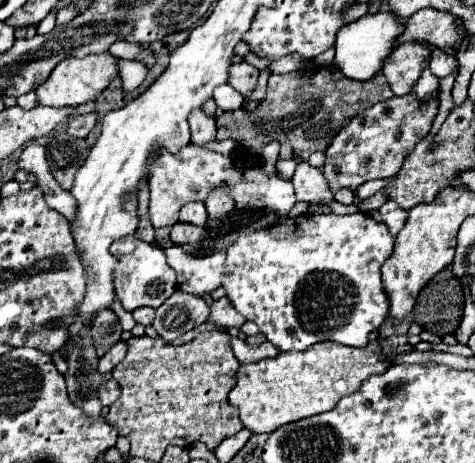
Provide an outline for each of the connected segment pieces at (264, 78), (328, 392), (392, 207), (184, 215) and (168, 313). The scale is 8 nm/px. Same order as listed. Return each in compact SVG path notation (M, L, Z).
M268 69L260 73L255 91L253 91L253 93L247 99L259 102L265 98L269 76L270 72Z
M371 335L369 337L369 345L365 349L361 347L347 347L347 345L339 345L339 343L315 343L311 345L307 351L291 351L291 353L279 353L277 357L267 357L261 359L257 363L243 363L237 371L237 383L229 393L229 403L239 407L241 413L241 421L243 425L253 431L253 433L271 433L281 425L299 421L303 417L311 417L317 413L323 413L331 407L335 407L335 403L345 397L351 395L359 389L359 385L369 379L371 375L383 373L387 367L383 367L383 353L381 347L377 343L377 337Z
M387 201L387 203L379 209L379 213L381 213L383 223L387 225L389 233L391 233L393 237L397 237L397 233L403 229L403 225L405 225L405 221L407 221L407 211L403 211L397 203Z
M189 201L183 205L179 213L179 221L185 223L195 223L195 225L205 225L207 223L207 211L203 201Z
M177 289L171 299L155 309L155 319L151 325L165 341L173 341L185 331L205 323L207 315L209 307L201 297Z

